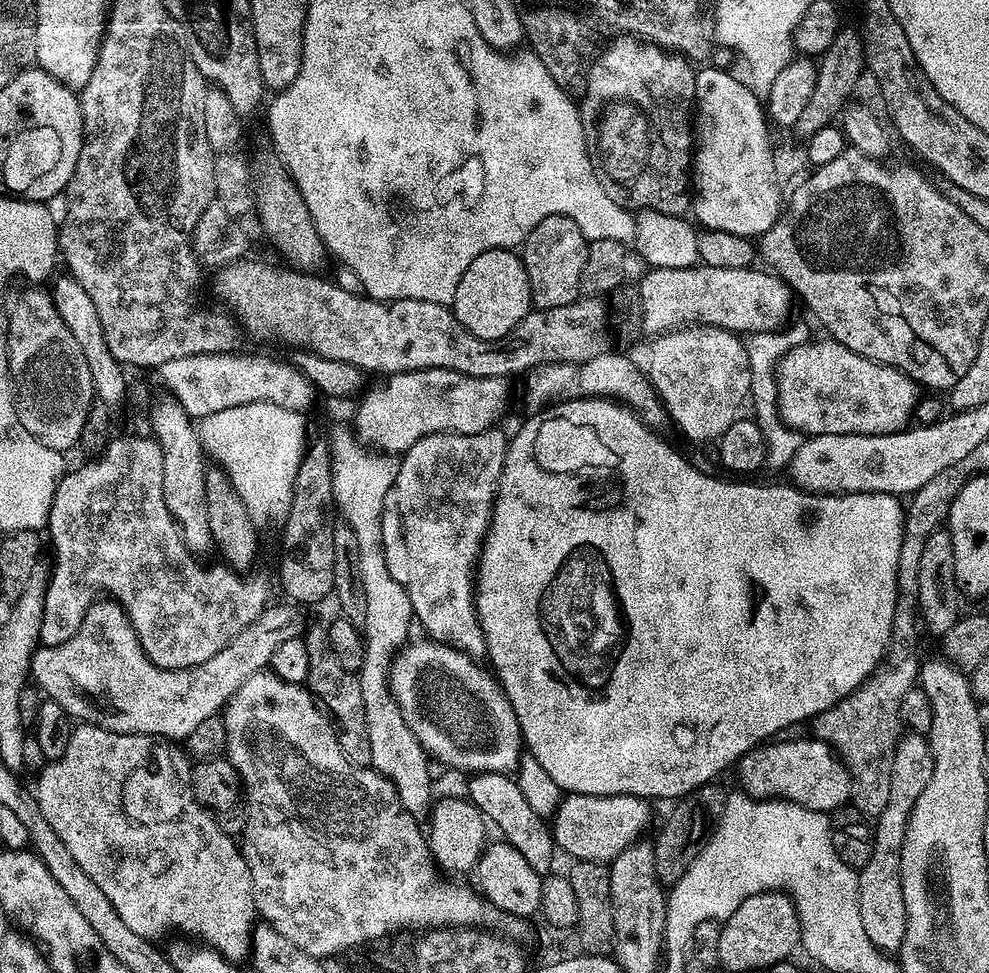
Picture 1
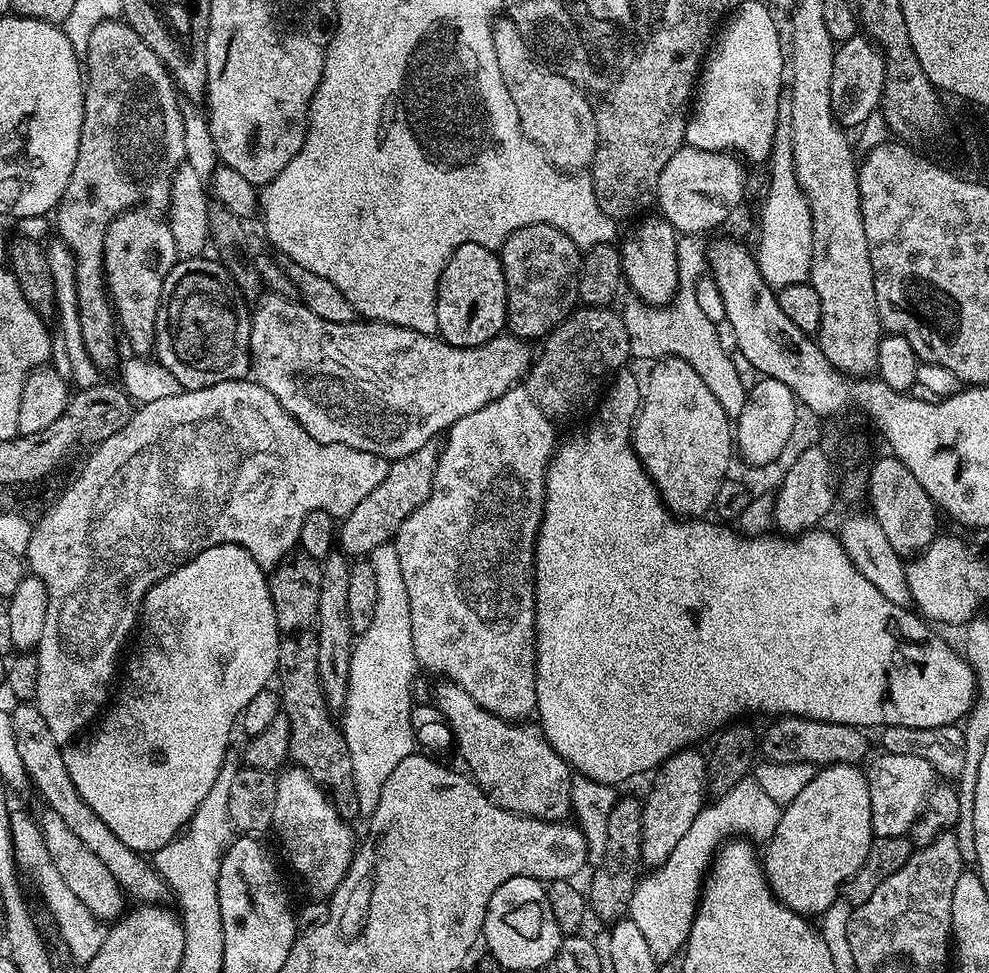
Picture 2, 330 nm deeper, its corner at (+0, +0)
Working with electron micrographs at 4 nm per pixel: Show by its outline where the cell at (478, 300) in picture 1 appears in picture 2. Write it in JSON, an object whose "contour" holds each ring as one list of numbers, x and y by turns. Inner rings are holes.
{"contour":[[482,242,458,246,442,270,436,291,440,339,459,348,477,348,505,331,508,323,506,278,499,255]]}

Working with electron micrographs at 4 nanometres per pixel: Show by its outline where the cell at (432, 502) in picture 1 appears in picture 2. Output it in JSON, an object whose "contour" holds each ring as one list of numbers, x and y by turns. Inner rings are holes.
{"contour":[[522,386,511,388,494,398,494,402,474,410,474,414,466,414,466,418,458,418,458,422,454,422,443,437,430,498,426,498,426,502,418,506,418,510,414,510,406,522,402,522,394,537,398,562,402,566,402,579,406,582,406,594,410,594,410,634,414,638,417,665,421,669,440,672,436,674,443,674,462,686,462,690,466,690,466,694,470,694,470,698,474,698,482,710,490,710,490,714,503,720,517,722,527,721,536,710,536,574,532,567,536,561,536,535,540,532,540,523,544,517,548,464,558,444,552,424,549,416,534,406,530,394]]}

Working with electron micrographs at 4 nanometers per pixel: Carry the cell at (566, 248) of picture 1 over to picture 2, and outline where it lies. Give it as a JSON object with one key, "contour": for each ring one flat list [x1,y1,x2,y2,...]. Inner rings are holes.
{"contour":[[531,224,509,232,498,255,506,278,507,331,522,340,539,341,577,307,581,249,562,230,549,224]]}

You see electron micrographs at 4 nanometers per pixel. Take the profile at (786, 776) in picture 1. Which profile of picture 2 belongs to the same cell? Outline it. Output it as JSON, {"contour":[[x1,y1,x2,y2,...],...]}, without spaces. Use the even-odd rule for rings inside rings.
{"contour":[[884,752,873,762,867,765,866,775,870,786,870,818,872,819,872,834,877,836,908,836,914,822,925,811,928,795,931,794,937,783,938,774,926,762,926,758,910,758,910,754,890,754]]}

